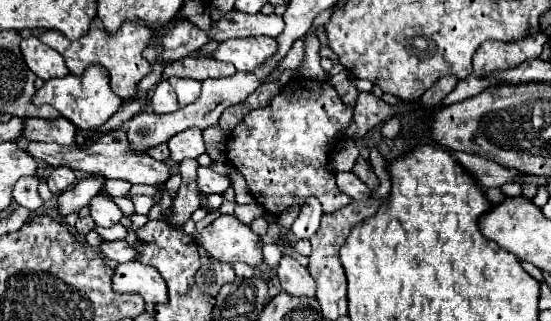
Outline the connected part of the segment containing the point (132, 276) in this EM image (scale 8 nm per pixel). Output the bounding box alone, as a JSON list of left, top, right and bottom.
[112,262,168,304]

